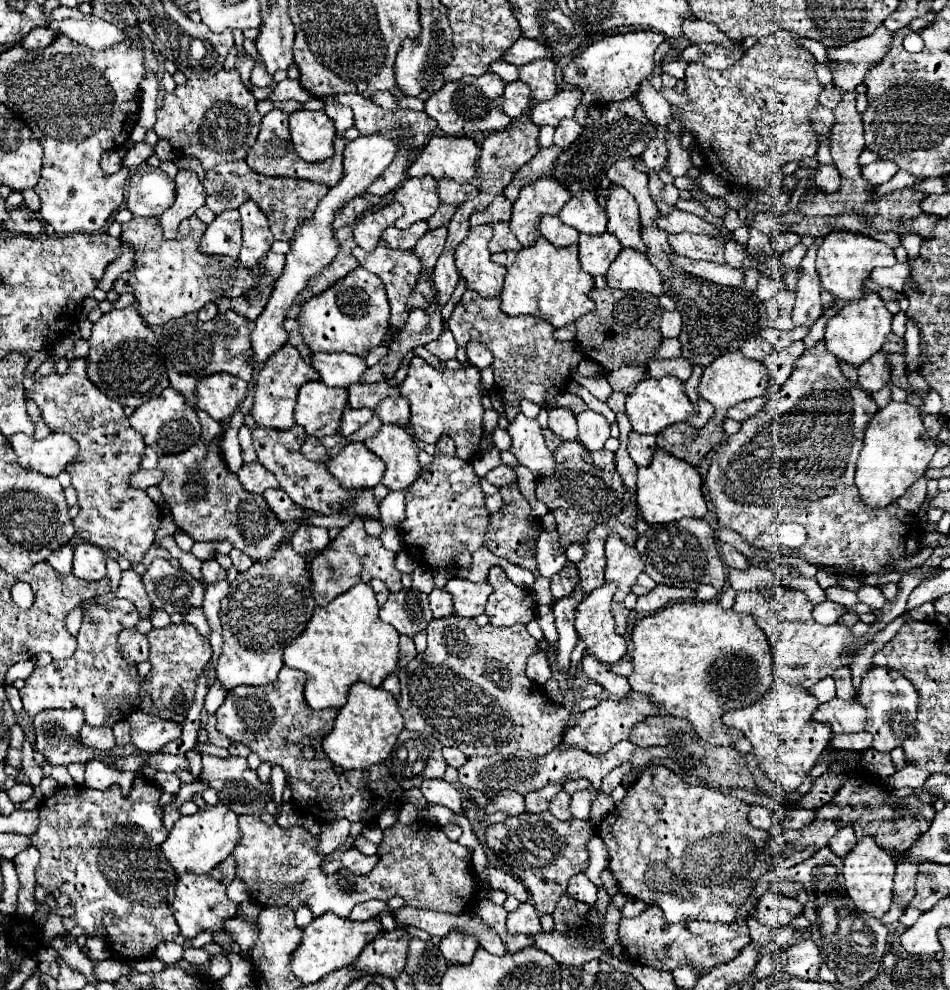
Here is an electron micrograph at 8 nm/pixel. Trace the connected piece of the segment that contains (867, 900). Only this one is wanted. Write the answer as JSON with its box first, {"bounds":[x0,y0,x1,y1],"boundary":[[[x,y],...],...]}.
{"bounds":[842,838,896,918],"boundary":[[[870,838],[858,840],[856,846],[846,854],[844,868],[842,868],[842,874],[844,874],[844,880],[846,880],[846,892],[860,912],[874,916],[874,918],[884,916],[884,912],[892,904],[894,870],[896,870],[896,864],[892,862],[892,858],[884,852],[884,848],[880,848]]]}

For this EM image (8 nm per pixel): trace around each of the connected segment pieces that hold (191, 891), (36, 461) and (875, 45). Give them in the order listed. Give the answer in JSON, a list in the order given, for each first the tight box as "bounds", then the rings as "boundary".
[{"bounds":[172,856,238,956],"boundary":[[[228,856],[210,874],[196,875],[190,872],[181,874],[178,876],[178,882],[176,882],[176,900],[172,904],[176,922],[178,922],[180,932],[182,932],[184,938],[194,938],[200,932],[212,932],[212,934],[216,934],[214,942],[224,950],[226,956],[232,950],[234,938],[224,928],[224,922],[228,918],[234,918],[236,912],[238,912],[238,904],[228,900],[228,896],[226,896],[226,888],[232,882],[234,876],[236,876],[236,860],[234,860],[234,856]]]},{"bounds":[10,434,78,476],"boundary":[[[16,434],[10,444],[18,454],[20,466],[44,476],[58,476],[76,460],[78,454],[78,444],[68,434],[50,434],[44,440]]]},{"bounds":[826,26,892,90],"boundary":[[[880,26],[872,36],[860,38],[856,42],[828,48],[826,58],[834,64],[832,66],[832,82],[840,90],[854,90],[862,80],[864,74],[878,64],[884,54],[888,54],[892,42],[892,34]]]}]

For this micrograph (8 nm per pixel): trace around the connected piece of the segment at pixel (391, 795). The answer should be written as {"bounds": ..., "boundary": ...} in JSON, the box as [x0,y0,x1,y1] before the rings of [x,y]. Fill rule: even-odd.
{"bounds":[216,666,404,824],"boundary":[[[284,666],[278,680],[272,684],[234,688],[216,712],[218,732],[226,734],[234,742],[246,744],[260,760],[270,762],[270,766],[280,766],[286,772],[286,782],[292,790],[292,802],[296,808],[312,814],[320,822],[346,818],[350,822],[372,824],[386,808],[398,812],[404,804],[404,790],[392,780],[386,764],[376,764],[370,770],[350,770],[350,778],[332,770],[332,762],[322,750],[322,738],[332,732],[338,710],[316,712],[308,708],[304,700],[304,682],[304,672]],[[322,714],[330,716],[322,718]],[[306,746],[316,752],[312,760],[306,760],[302,754]]]}

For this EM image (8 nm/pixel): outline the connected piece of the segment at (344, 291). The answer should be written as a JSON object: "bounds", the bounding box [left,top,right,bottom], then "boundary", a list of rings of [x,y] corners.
{"bounds":[298,268,390,356],"boundary":[[[356,268],[346,278],[338,280],[326,292],[306,300],[298,314],[300,334],[312,352],[348,352],[354,356],[366,356],[372,348],[384,342],[388,332],[390,306],[380,278],[364,268]]]}

